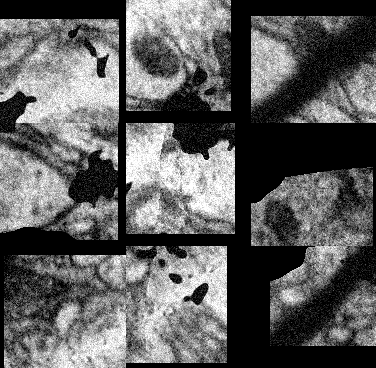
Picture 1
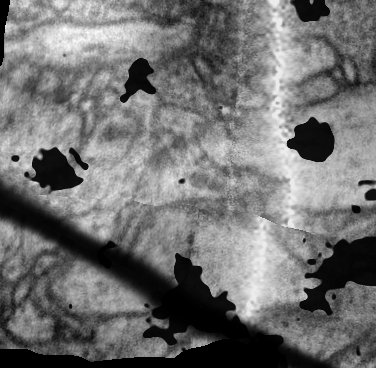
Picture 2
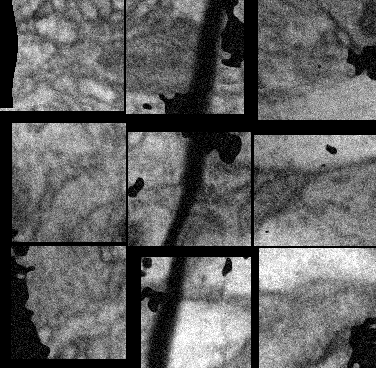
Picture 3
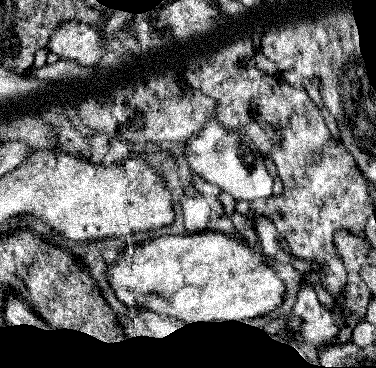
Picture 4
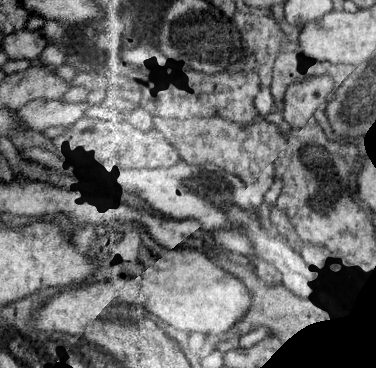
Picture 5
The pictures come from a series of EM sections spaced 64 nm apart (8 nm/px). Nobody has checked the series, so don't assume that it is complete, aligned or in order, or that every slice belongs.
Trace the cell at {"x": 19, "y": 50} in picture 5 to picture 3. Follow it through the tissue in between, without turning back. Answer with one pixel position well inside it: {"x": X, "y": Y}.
{"x": 302, "y": 29}

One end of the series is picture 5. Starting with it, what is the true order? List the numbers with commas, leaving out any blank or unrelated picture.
5, 1, 3, 4, 2

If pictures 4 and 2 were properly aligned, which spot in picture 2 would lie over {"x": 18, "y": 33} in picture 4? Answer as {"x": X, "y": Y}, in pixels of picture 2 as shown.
{"x": 372, "y": 50}

